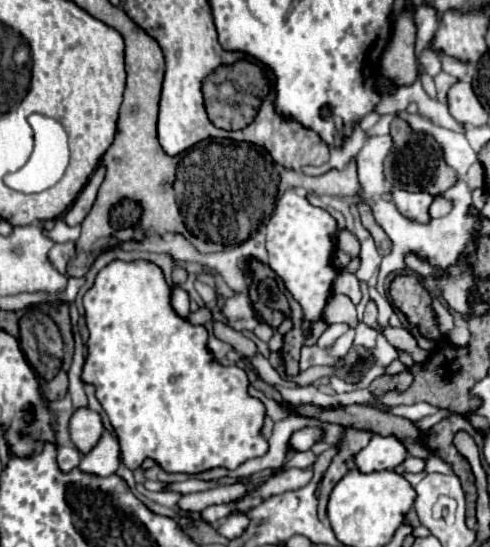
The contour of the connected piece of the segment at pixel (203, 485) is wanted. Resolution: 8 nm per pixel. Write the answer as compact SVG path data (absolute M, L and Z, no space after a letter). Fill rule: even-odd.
M188 479L184 483L170 483L164 487L164 491L174 491L174 493L180 493L180 495L186 495L186 493L194 493L194 491L206 491L208 487L214 487L218 483L206 483L206 481L198 481L198 479Z

